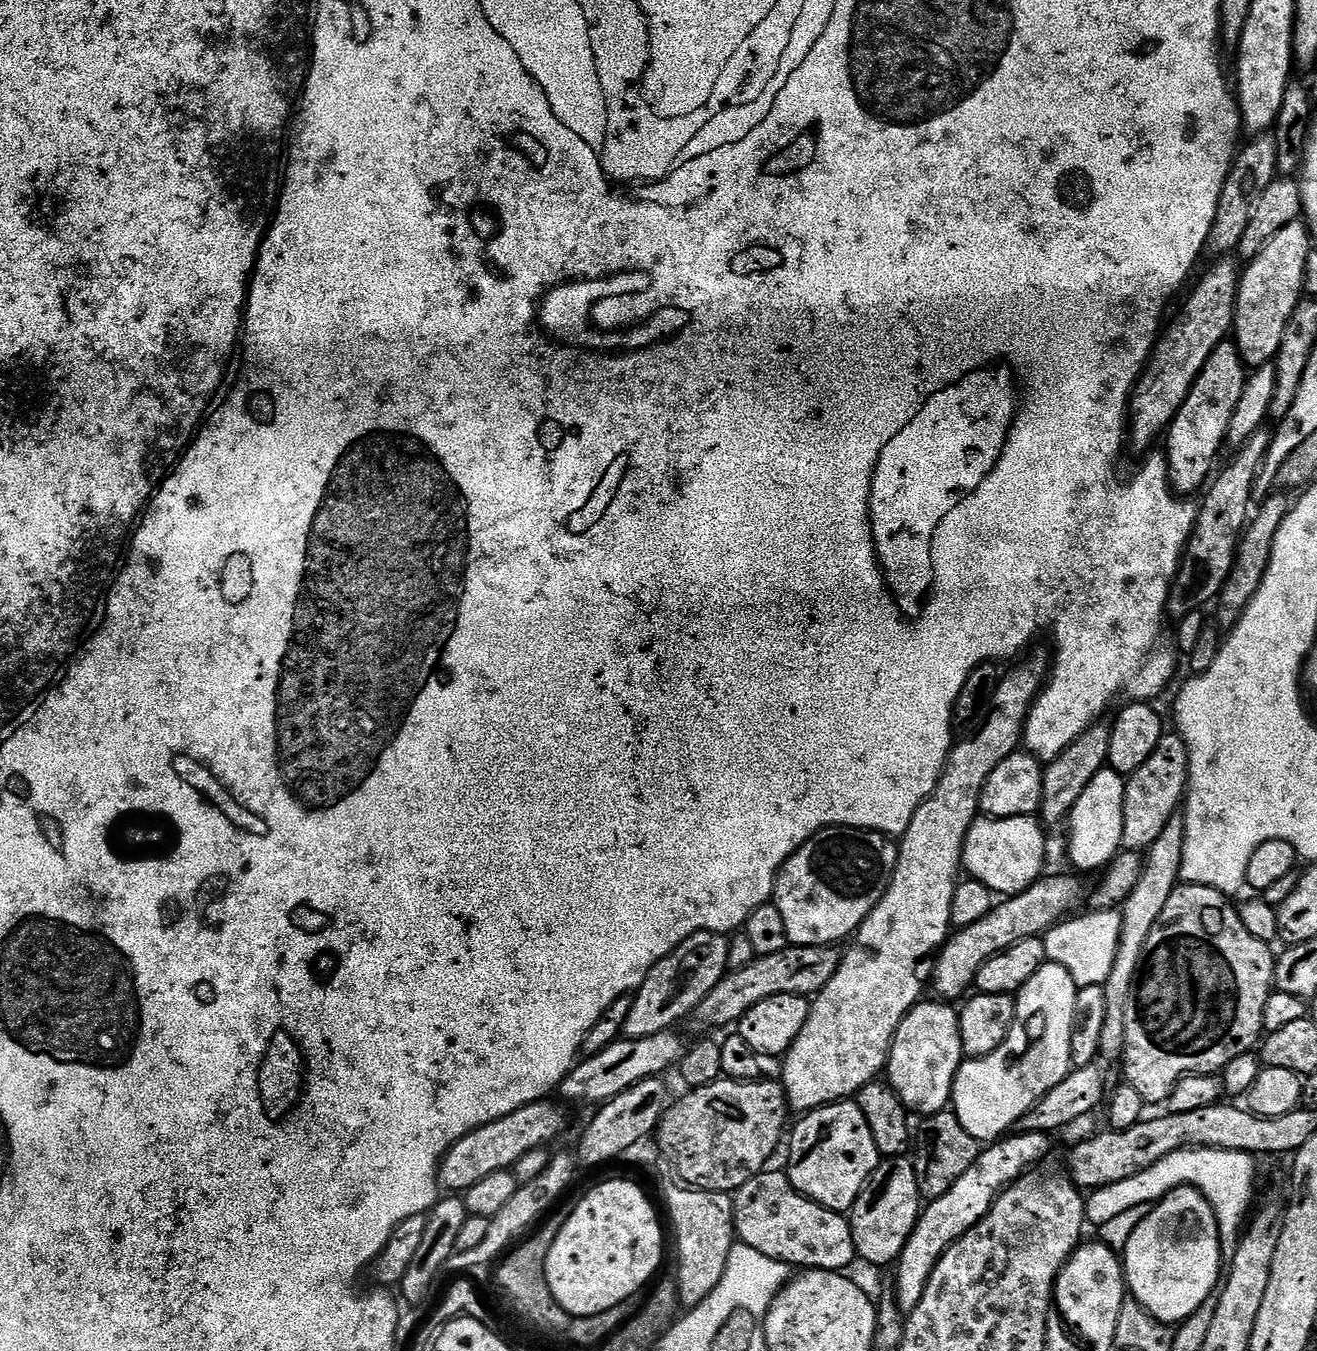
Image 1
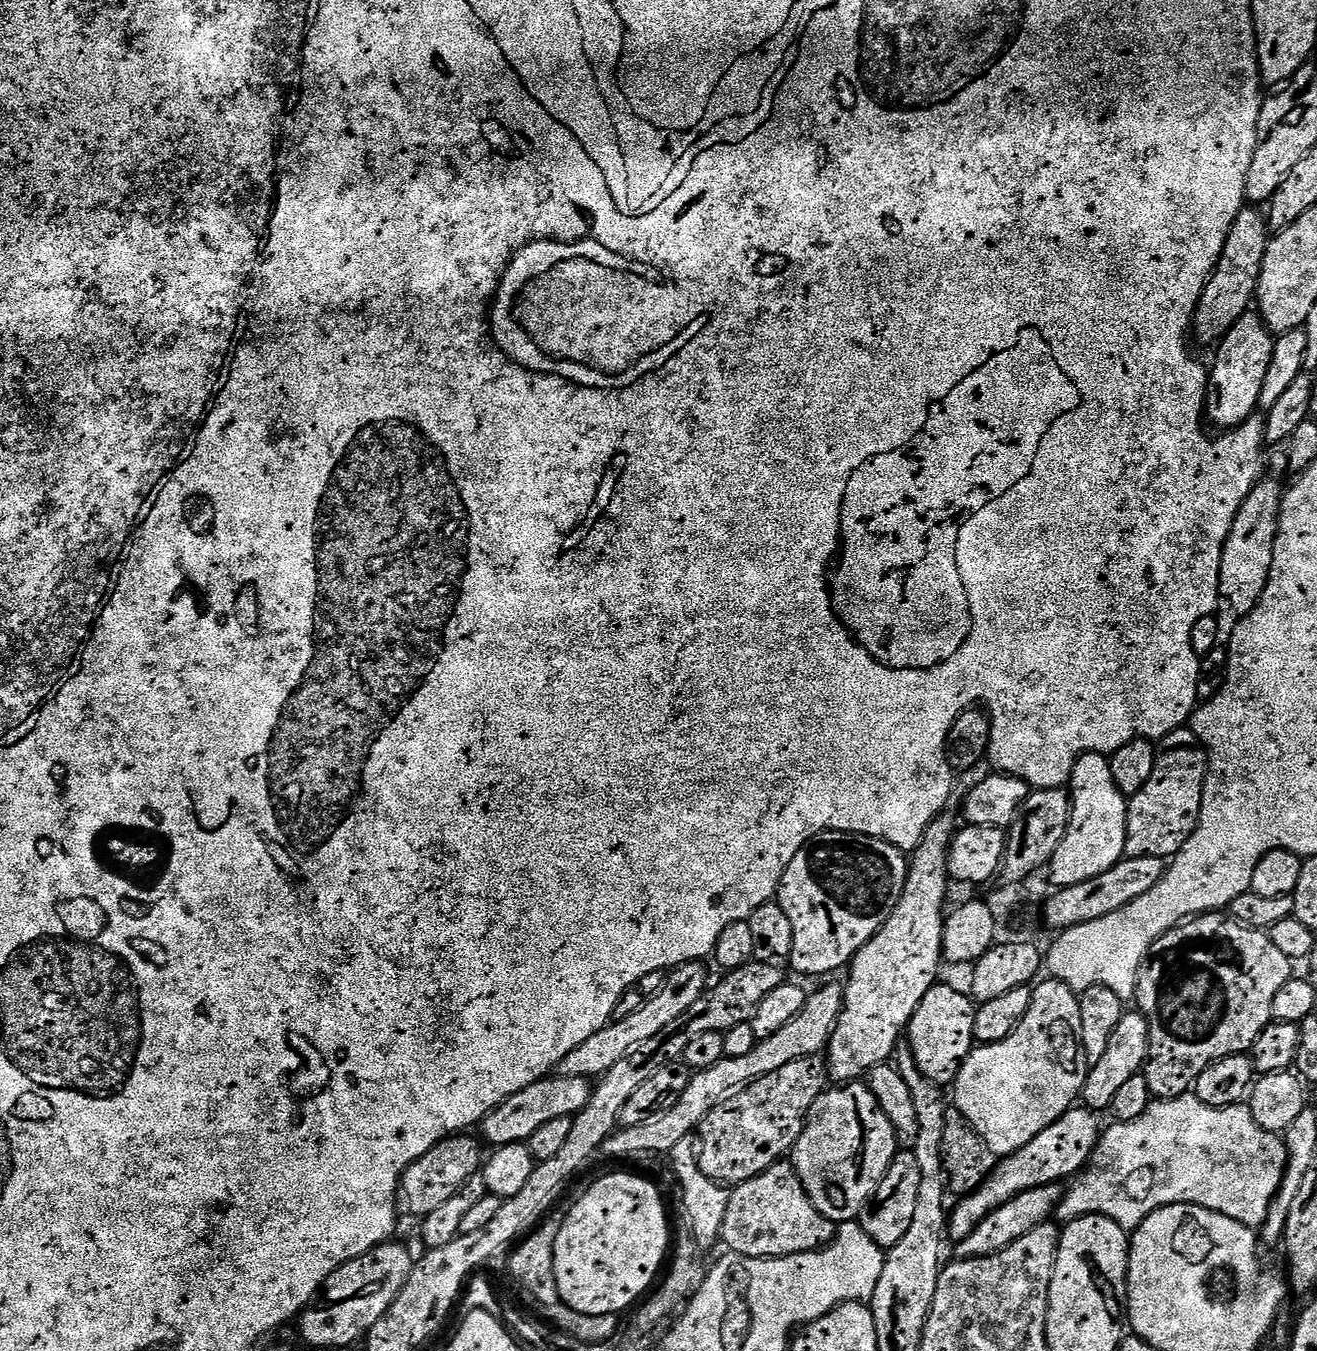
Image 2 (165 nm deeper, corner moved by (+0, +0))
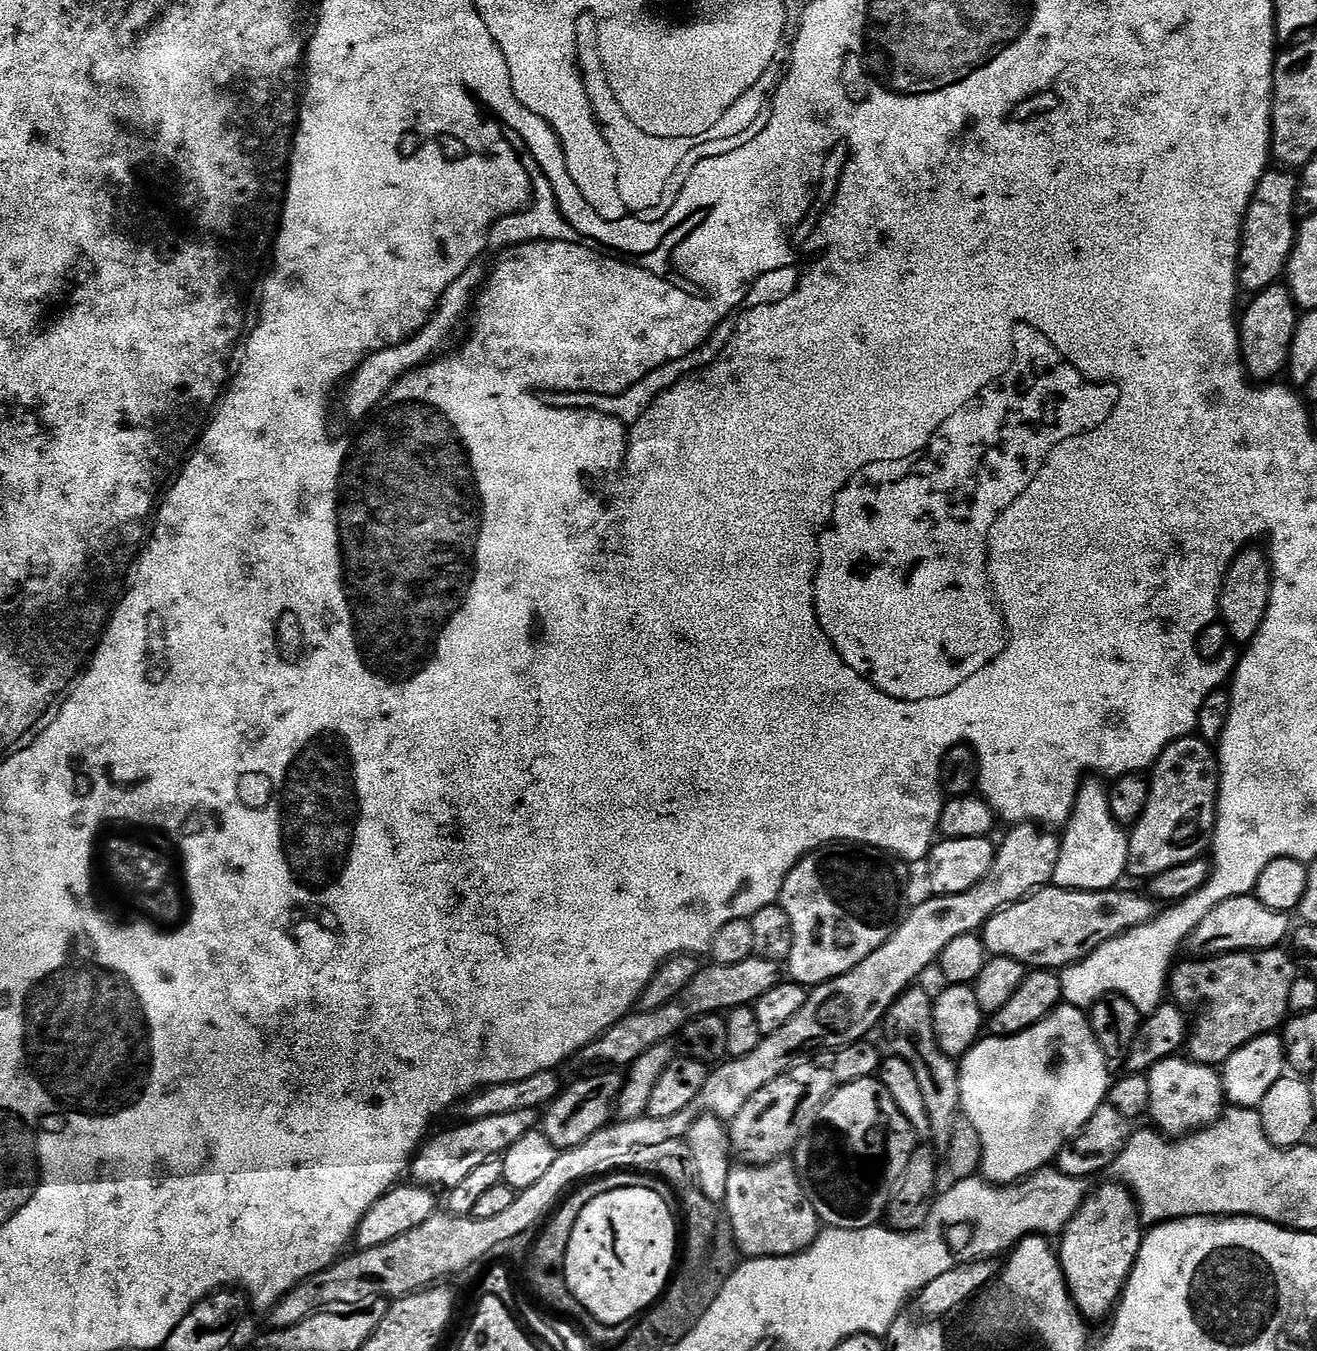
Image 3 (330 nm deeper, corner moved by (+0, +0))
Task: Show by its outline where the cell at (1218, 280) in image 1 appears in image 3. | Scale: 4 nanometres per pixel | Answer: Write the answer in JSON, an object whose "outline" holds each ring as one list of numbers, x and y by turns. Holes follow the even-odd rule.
{"outline":[[1269,170,1258,182,1256,195,1244,216,1244,231,1240,237,1240,263,1238,284,1248,294,1255,294,1269,288,1285,275,1292,247,1296,245,1298,216,1298,180,1291,171]]}

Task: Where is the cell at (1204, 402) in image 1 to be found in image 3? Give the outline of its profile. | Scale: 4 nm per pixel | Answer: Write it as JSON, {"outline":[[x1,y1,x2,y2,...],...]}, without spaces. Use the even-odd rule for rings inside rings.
{"outline":[[1277,282,1255,293,1248,309,1243,309,1238,320,1240,355,1247,375,1256,382,1272,382,1288,367,1288,355,1298,319,1296,301,1283,283]]}

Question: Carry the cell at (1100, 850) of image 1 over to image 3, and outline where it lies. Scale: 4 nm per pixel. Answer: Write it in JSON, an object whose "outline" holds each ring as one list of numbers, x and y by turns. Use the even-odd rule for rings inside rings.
{"outline":[[1096,778,1081,783,1072,817,1062,832,1054,884,1079,892,1101,892,1115,888,1128,870,1129,833,1114,818,1108,801,1108,788]]}

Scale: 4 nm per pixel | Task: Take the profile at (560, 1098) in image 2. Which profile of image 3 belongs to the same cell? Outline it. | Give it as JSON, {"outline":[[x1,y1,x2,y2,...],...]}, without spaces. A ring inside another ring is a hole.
{"outline":[[534,1108,510,1110,508,1114,493,1114,490,1118,460,1122,457,1128,448,1128,445,1132,438,1133,436,1137,433,1135,431,1138,425,1139,424,1143,417,1148,416,1155,410,1161,411,1179,415,1183,433,1190,447,1190,458,1186,458,1182,462,1182,462,1178,466,1178,466,1174,470,1174,470,1170,482,1166,482,1162,487,1160,503,1157,504,1152,510,1150,510,1146,514,1146,514,1142,518,1142,518,1138,522,1138,528,1132,533,1131,537,1124,538,1112]]}

